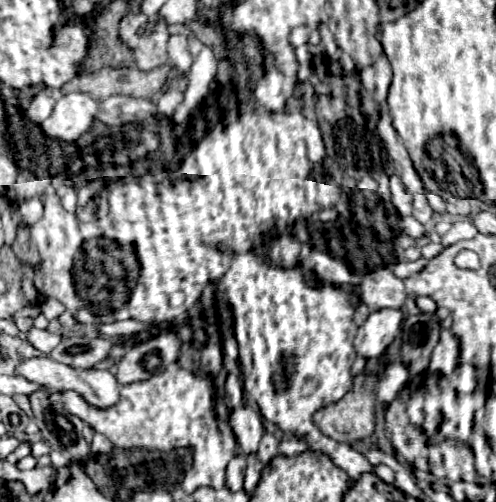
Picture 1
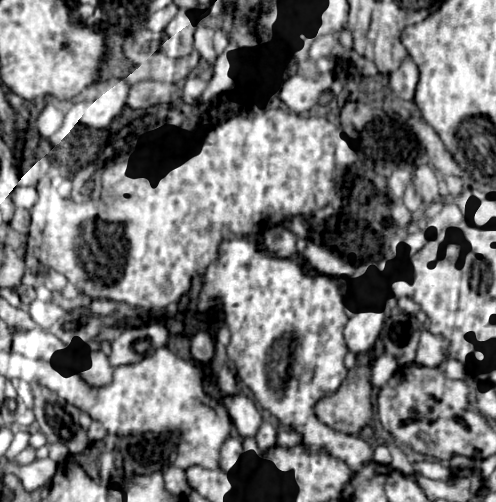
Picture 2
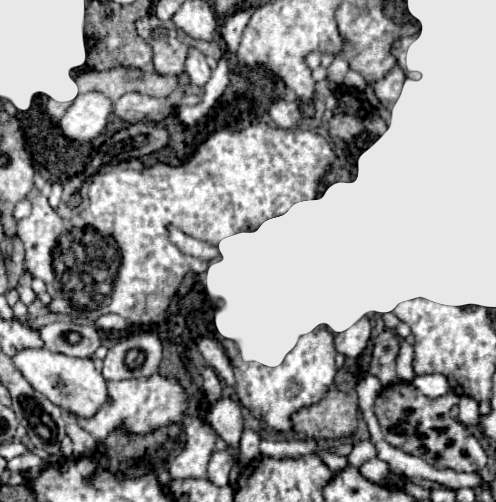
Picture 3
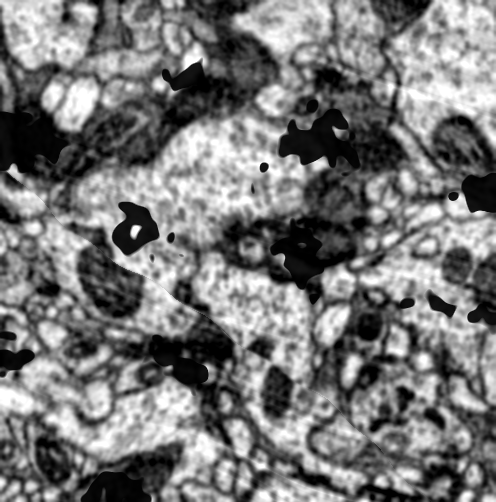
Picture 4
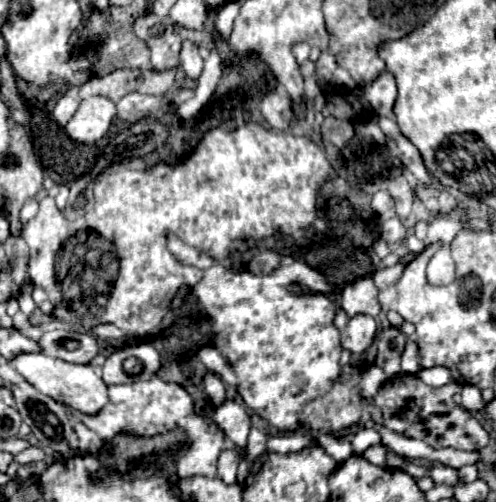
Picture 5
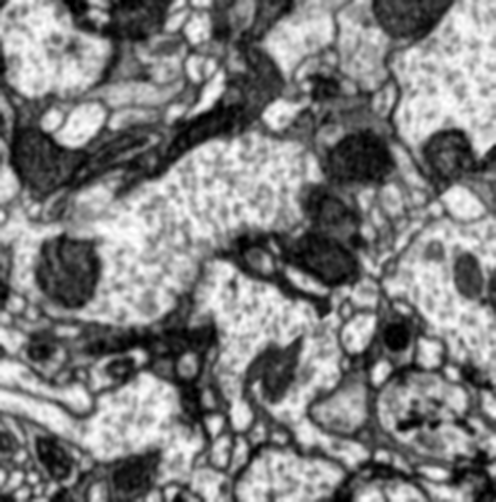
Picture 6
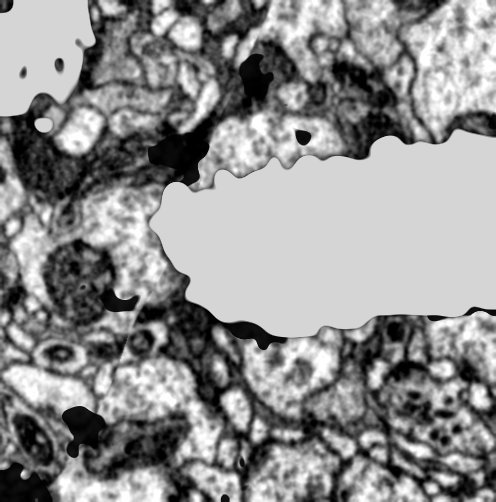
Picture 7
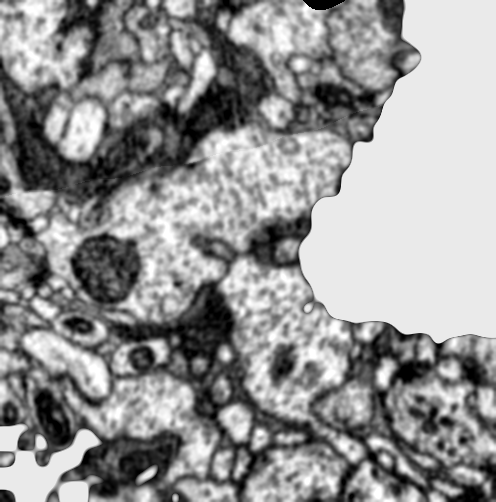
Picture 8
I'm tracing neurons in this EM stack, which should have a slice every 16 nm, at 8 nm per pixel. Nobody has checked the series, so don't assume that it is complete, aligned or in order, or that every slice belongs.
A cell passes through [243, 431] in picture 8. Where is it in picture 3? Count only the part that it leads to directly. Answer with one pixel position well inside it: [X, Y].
[225, 418]

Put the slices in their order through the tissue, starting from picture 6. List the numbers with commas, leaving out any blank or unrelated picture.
6, 2, 4, 1, 8, 7, 5, 3

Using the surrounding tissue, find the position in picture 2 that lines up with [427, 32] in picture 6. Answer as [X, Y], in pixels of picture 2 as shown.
[440, 6]

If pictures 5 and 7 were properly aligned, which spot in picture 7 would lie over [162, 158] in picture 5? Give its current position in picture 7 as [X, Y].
[153, 175]

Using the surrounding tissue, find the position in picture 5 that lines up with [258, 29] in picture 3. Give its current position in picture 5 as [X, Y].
[248, 18]

